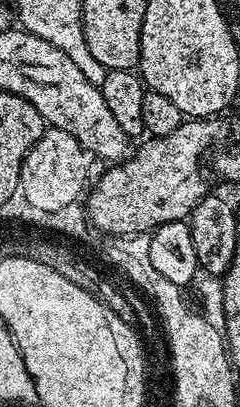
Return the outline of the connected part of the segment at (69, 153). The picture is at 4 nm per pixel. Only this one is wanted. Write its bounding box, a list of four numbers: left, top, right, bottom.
[19,126,88,212]

